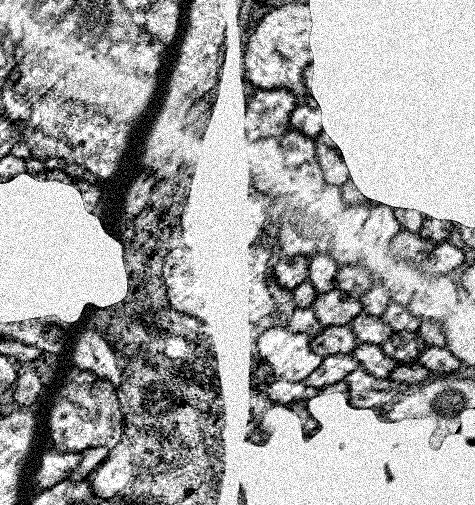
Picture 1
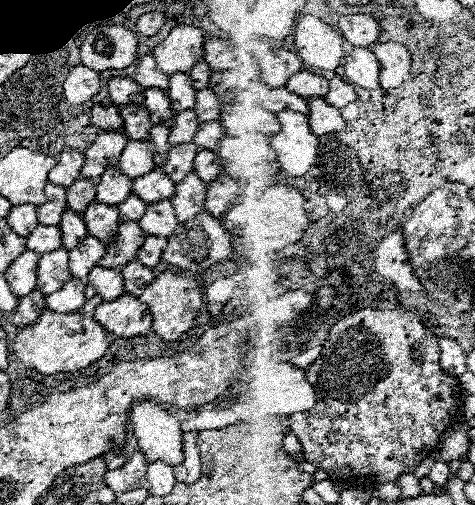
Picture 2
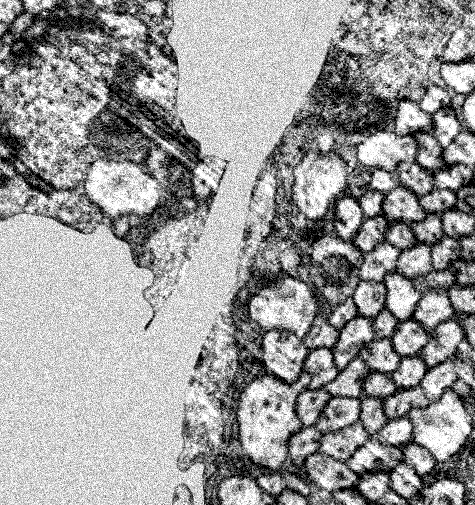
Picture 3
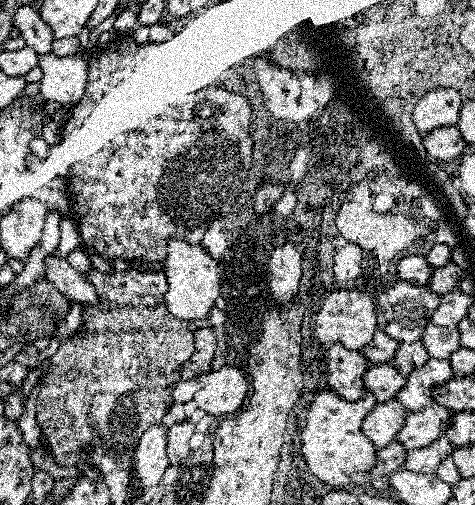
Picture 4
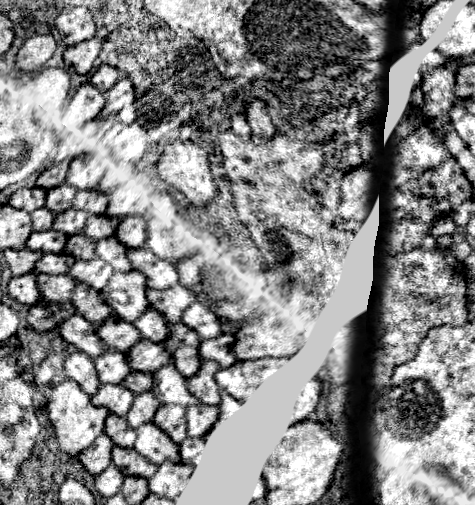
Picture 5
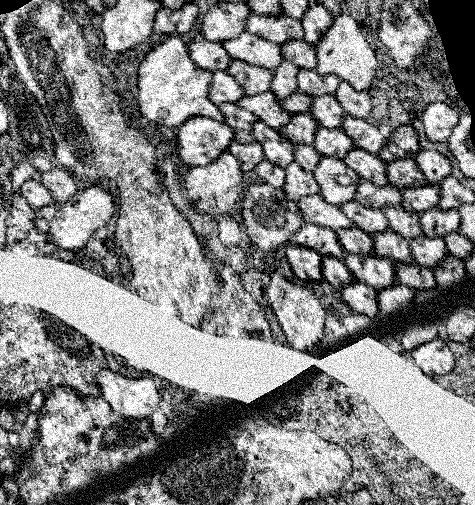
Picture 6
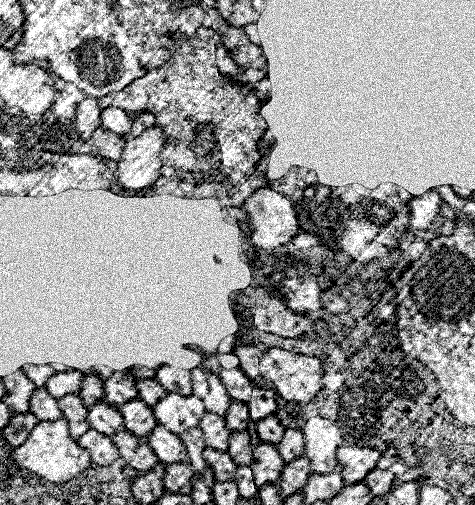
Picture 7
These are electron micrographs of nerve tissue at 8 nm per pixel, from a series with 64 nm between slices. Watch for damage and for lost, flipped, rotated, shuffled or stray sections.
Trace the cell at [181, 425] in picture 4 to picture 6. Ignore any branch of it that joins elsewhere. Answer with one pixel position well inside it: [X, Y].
[61, 186]

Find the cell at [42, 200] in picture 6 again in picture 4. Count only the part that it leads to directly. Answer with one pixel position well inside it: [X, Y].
[183, 392]

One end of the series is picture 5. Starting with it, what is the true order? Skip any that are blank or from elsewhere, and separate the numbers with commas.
5, 6, 7, 3, 2, 1, 4

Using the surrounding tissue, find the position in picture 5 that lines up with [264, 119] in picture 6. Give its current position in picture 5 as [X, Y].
[176, 379]

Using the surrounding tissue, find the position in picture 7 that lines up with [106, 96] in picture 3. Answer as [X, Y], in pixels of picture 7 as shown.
[354, 197]

